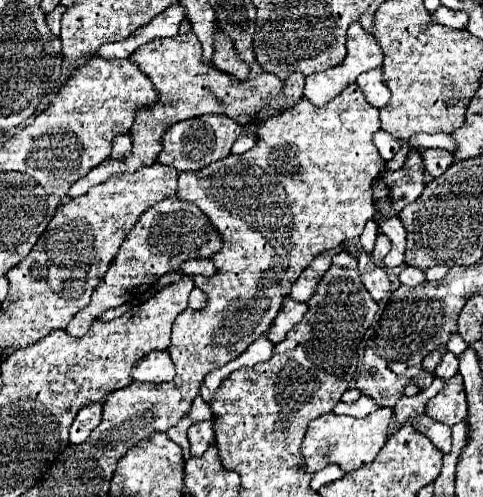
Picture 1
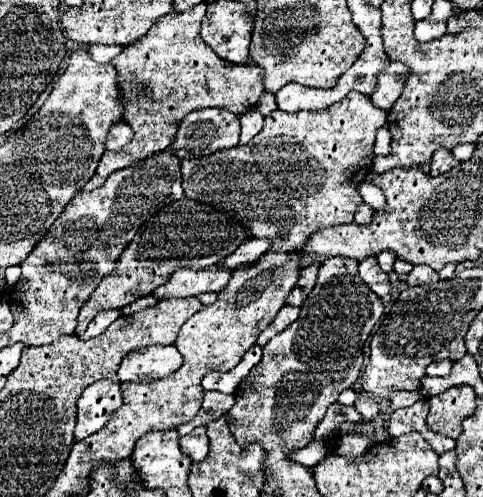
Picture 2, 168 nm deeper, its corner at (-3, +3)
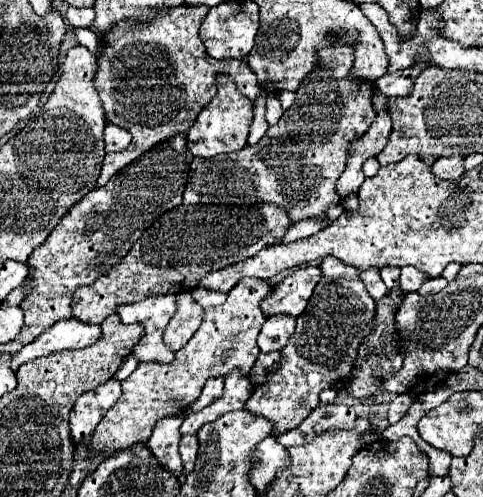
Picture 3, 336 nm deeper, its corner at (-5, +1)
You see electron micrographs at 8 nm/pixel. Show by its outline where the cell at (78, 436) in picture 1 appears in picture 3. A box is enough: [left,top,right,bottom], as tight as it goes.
[70,379,122,443]

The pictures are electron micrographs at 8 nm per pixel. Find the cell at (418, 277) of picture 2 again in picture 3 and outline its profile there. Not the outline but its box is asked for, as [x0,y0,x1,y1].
[420,277,448,295]

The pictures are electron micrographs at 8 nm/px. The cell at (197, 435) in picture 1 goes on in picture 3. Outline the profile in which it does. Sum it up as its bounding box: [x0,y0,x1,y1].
[180,435,198,477]

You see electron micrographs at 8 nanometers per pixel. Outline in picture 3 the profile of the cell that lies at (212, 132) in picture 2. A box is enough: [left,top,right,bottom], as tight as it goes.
[186,75,252,157]

